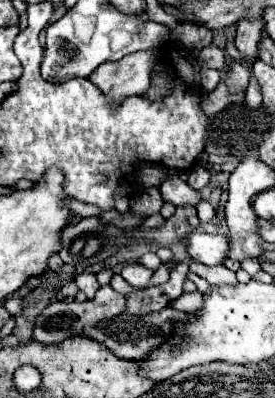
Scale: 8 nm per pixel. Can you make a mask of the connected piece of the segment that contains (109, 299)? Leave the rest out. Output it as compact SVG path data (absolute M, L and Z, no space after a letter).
M110 285L99 287L99 291L97 291L97 295L95 295L93 301L85 301L85 303L77 303L77 301L63 301L61 303L61 301L57 301L57 303L51 303L35 319L35 325L33 325L33 341L43 343L43 345L63 343L69 337L81 335L87 325L89 327L97 327L99 321L117 317L119 313L123 313L123 309L125 309L125 295L113 291Z

